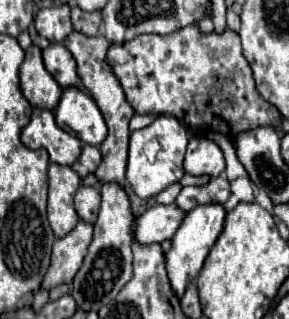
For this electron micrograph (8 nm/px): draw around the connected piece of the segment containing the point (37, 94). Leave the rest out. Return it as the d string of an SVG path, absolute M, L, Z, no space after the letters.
M30 45L26 49L26 59L20 67L20 89L34 107L44 107L52 111L60 101L62 87L46 71L38 45Z

